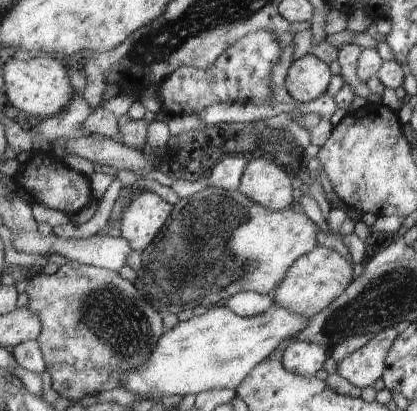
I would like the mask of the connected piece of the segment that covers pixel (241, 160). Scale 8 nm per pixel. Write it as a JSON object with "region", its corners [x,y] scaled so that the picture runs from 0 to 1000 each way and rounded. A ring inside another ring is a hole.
{"region":[[[583,377],[535,380],[499,431],[499,455],[530,457],[547,467],[568,462],[595,394]]]}

